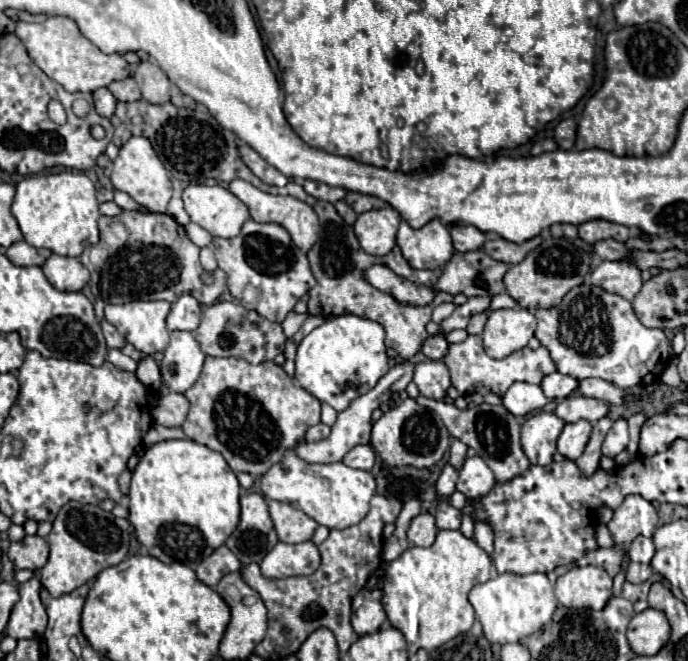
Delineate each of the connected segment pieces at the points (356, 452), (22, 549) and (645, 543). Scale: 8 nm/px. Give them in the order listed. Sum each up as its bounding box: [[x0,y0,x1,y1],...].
[[344,445,376,471],[8,535,48,571],[628,537,654,563]]

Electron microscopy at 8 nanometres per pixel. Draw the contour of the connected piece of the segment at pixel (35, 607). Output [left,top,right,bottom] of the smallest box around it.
[6,577,48,641]

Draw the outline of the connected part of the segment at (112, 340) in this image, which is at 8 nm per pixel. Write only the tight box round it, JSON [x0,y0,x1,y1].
[100,319,126,349]

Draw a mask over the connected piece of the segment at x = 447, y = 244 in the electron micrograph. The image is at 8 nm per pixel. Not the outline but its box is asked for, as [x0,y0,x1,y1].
[396,219,454,269]

